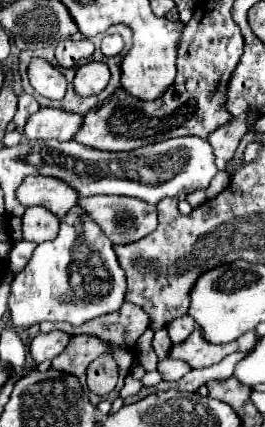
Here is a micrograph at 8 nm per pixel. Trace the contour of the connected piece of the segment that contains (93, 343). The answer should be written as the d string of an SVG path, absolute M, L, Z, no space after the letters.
M73 335L69 339L65 351L59 357L55 357L53 363L51 363L53 369L75 375L81 381L83 391L87 394L89 401L93 405L97 405L100 402L100 396L94 395L87 390L86 369L93 359L97 359L99 344L106 343L97 339L97 337L91 337L91 335Z

